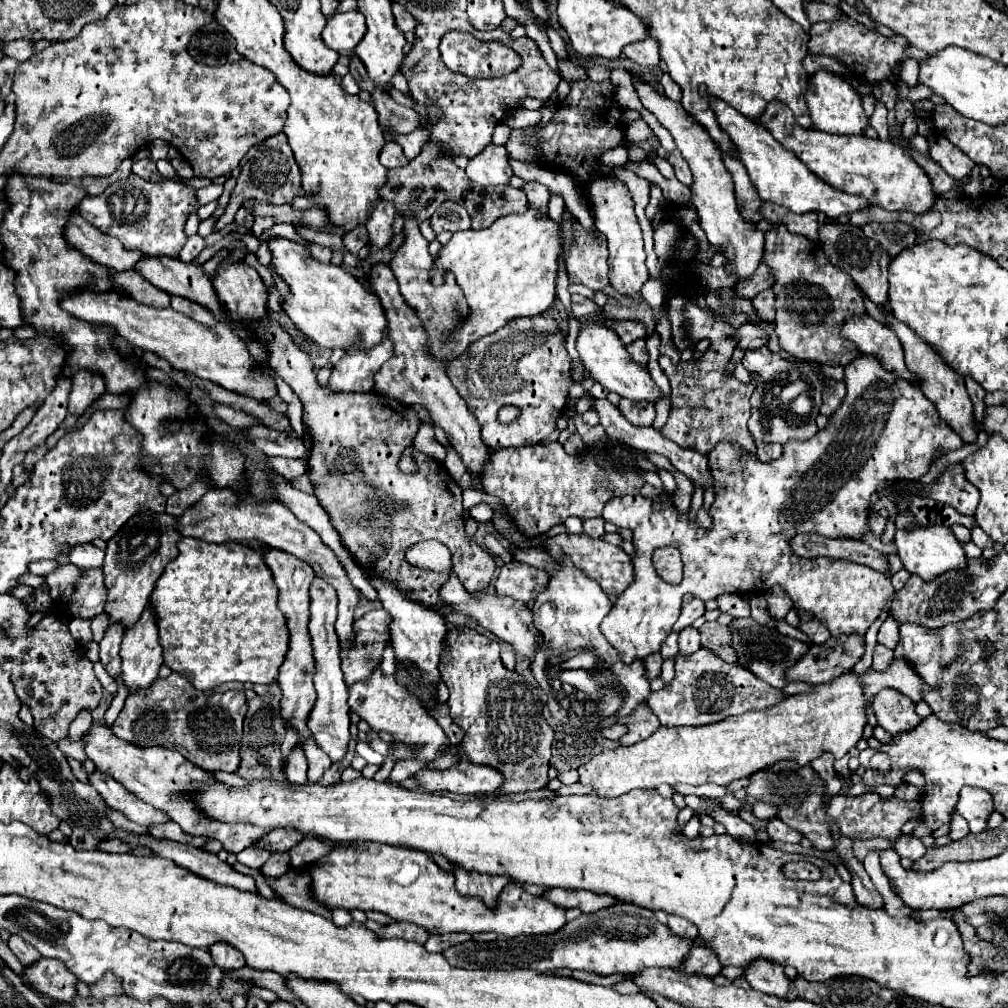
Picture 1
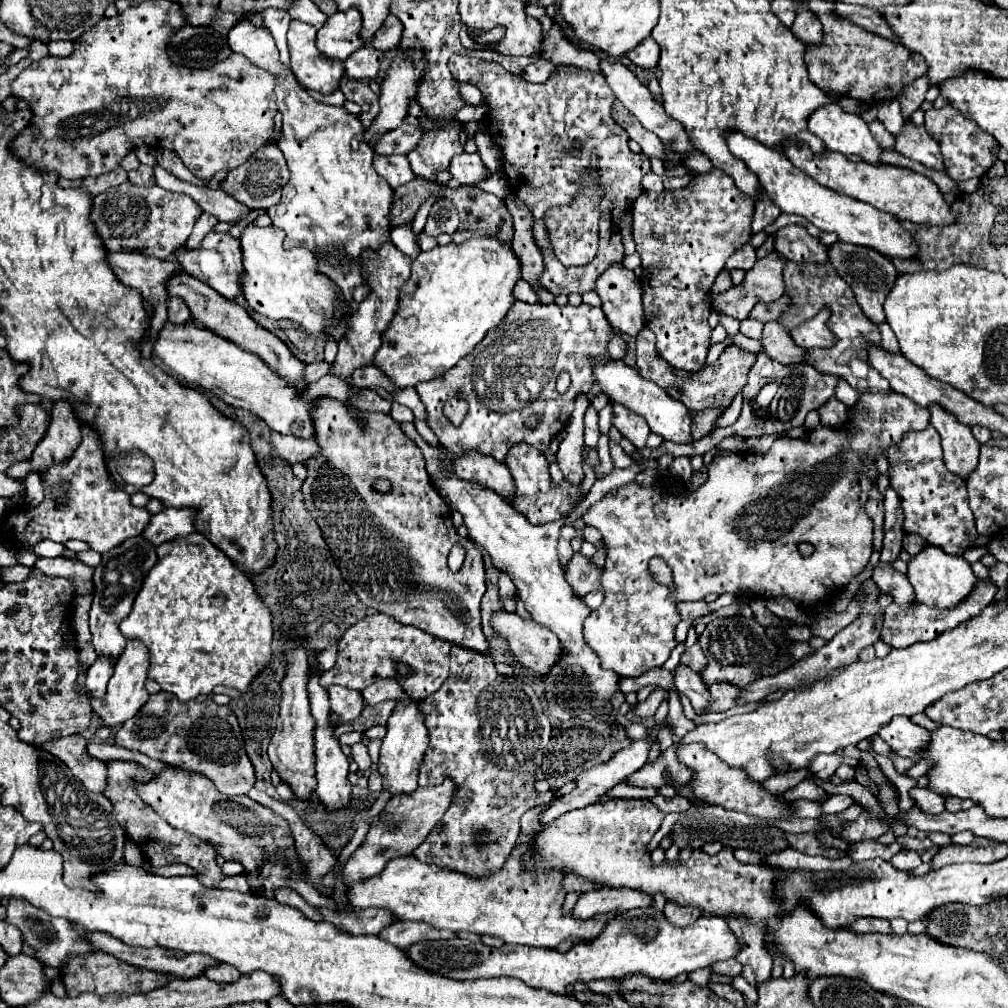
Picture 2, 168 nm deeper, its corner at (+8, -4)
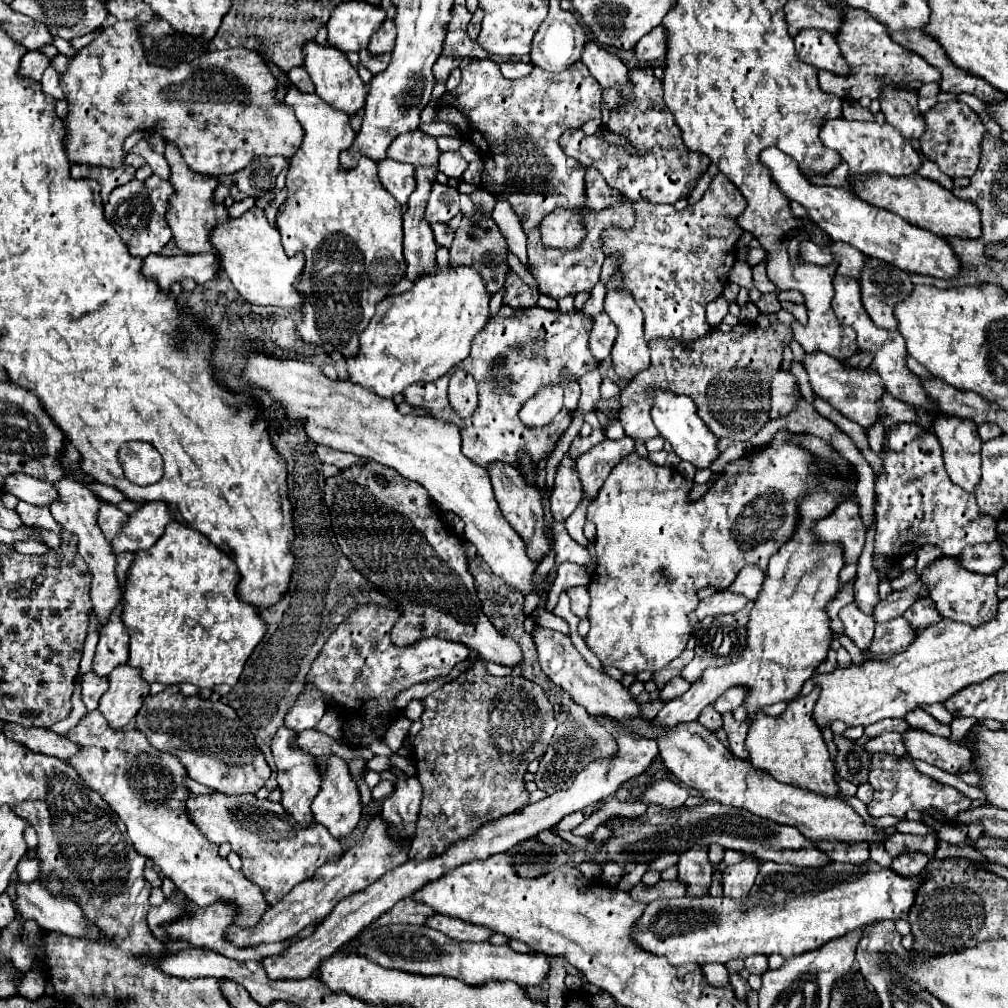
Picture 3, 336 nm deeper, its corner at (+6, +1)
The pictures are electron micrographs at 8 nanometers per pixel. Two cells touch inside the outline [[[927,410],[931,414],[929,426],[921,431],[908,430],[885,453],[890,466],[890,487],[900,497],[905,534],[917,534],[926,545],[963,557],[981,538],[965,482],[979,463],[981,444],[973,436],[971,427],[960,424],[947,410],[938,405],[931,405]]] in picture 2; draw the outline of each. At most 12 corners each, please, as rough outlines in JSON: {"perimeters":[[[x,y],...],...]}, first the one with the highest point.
{"perimeters":[[[931,405],[946,469],[967,480],[979,463],[981,444],[971,427]],[[940,435],[885,455],[905,534],[963,557],[981,537]]]}

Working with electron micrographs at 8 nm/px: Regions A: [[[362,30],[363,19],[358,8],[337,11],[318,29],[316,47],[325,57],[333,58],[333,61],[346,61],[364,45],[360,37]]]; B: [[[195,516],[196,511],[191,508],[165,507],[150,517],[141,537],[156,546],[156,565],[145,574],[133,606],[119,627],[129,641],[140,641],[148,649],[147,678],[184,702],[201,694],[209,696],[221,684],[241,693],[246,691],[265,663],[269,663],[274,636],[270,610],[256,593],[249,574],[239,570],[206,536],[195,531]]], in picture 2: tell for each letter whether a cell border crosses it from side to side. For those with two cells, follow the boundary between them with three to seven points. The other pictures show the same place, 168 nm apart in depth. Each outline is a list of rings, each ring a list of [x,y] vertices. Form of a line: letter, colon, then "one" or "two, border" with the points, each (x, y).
A: one
B: two, border (194, 531), (182, 537), (164, 541), (156, 546)

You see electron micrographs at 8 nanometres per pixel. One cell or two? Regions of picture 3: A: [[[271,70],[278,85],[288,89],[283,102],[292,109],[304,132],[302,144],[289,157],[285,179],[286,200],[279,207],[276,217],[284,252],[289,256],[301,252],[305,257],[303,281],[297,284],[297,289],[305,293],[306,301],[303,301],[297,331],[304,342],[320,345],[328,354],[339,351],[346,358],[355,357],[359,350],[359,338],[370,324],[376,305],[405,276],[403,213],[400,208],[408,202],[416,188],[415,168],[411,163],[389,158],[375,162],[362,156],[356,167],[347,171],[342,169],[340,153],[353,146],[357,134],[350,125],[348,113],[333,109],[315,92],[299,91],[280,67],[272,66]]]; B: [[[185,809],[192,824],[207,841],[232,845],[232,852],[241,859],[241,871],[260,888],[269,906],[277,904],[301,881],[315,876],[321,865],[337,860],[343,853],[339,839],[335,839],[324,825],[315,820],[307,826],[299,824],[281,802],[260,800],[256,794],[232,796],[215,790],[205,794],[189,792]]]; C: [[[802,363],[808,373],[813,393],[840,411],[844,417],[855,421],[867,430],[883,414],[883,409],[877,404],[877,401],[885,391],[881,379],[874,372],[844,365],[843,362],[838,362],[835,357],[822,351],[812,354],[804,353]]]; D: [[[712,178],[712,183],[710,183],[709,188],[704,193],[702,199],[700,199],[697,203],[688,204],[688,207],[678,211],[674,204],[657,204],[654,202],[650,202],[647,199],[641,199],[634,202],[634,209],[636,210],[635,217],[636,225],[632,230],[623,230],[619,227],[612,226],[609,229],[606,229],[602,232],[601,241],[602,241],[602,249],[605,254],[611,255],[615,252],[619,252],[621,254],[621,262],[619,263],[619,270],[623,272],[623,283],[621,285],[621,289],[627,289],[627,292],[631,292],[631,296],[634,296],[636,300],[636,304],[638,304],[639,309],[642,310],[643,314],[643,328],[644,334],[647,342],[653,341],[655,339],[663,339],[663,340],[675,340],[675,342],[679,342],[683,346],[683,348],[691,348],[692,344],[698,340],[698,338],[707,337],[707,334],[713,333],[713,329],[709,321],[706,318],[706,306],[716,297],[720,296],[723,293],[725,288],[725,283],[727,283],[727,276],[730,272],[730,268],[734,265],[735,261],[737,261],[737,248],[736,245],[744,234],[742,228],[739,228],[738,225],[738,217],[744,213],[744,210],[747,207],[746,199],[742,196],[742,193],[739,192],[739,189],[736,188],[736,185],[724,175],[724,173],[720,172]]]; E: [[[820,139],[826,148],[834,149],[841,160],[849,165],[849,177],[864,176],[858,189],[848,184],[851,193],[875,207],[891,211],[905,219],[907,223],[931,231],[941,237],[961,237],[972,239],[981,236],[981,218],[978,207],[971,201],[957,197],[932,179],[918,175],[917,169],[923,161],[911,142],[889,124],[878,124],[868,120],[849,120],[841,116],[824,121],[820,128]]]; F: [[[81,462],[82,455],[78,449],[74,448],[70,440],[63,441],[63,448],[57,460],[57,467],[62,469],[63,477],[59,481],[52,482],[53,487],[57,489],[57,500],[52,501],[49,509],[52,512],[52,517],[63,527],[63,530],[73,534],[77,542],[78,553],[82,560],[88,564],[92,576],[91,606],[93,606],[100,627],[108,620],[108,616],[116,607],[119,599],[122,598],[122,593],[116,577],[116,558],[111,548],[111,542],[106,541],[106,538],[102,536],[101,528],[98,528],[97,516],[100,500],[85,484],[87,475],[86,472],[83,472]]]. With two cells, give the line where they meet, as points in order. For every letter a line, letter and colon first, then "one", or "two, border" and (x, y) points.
A: two, border (377, 162), (377, 176), (381, 185), (401, 204)
B: one
C: one
D: one
E: two, border (917, 172), (911, 175), (891, 175), (886, 172), (873, 172), (863, 175)
F: one

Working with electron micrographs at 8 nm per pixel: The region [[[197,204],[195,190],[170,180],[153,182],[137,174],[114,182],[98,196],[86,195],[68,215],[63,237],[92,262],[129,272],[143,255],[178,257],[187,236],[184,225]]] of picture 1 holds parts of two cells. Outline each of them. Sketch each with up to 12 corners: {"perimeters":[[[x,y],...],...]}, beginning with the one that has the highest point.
{"perimeters":[[[129,173],[77,210],[126,250],[178,257],[195,190]],[[77,209],[63,237],[92,262],[129,272],[143,253],[126,250]]]}

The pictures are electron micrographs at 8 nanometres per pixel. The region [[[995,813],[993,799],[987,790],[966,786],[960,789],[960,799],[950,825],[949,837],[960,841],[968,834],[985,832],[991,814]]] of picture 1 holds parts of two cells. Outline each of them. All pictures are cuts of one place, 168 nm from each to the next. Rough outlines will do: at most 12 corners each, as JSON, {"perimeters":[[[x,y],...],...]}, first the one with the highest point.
{"perimeters":[[[960,789],[956,812],[970,833],[985,832],[995,813],[987,790]],[[954,813],[949,837],[960,841],[971,834],[968,822]]]}

